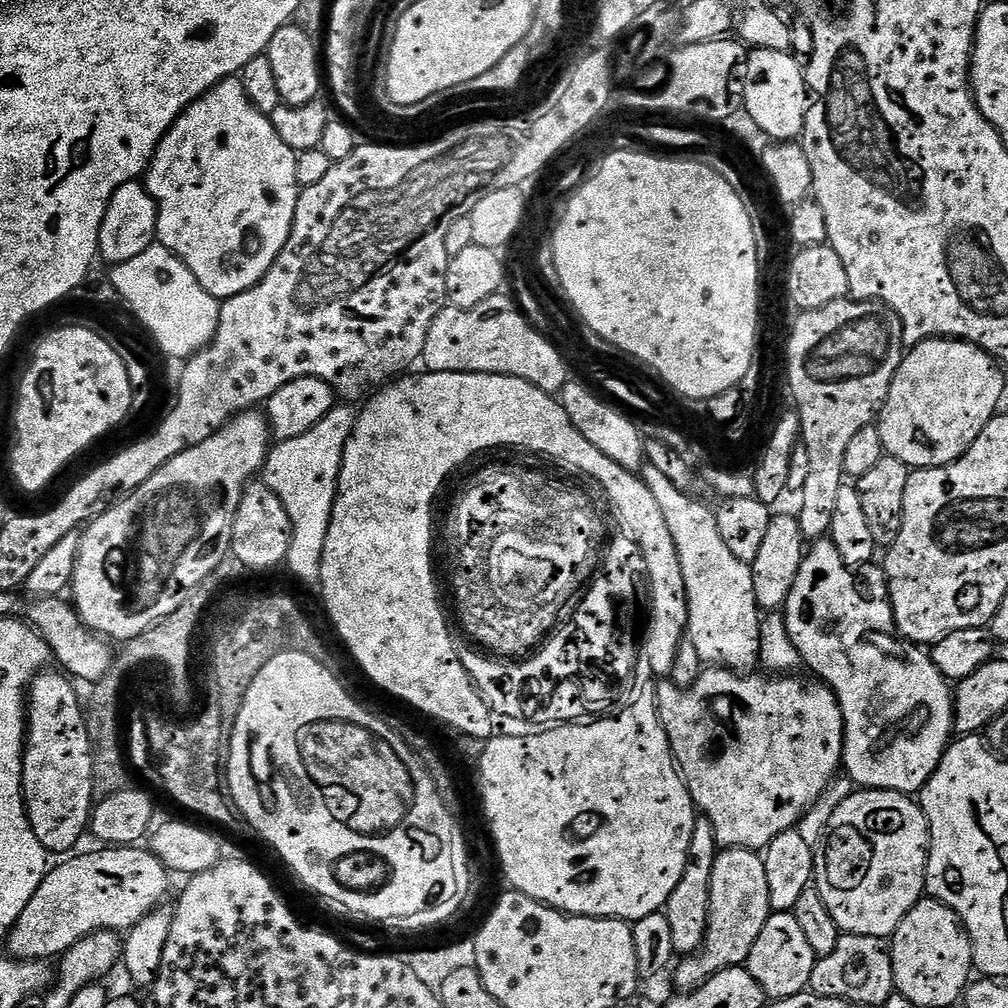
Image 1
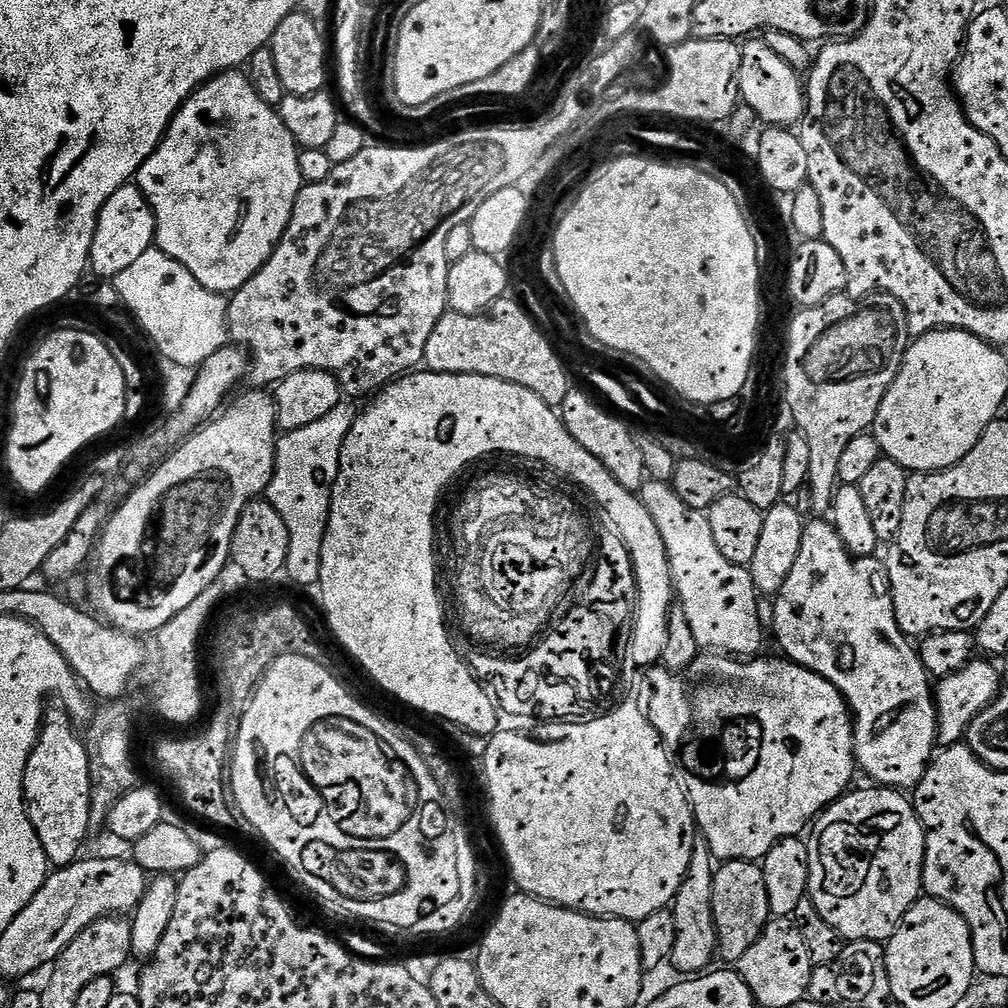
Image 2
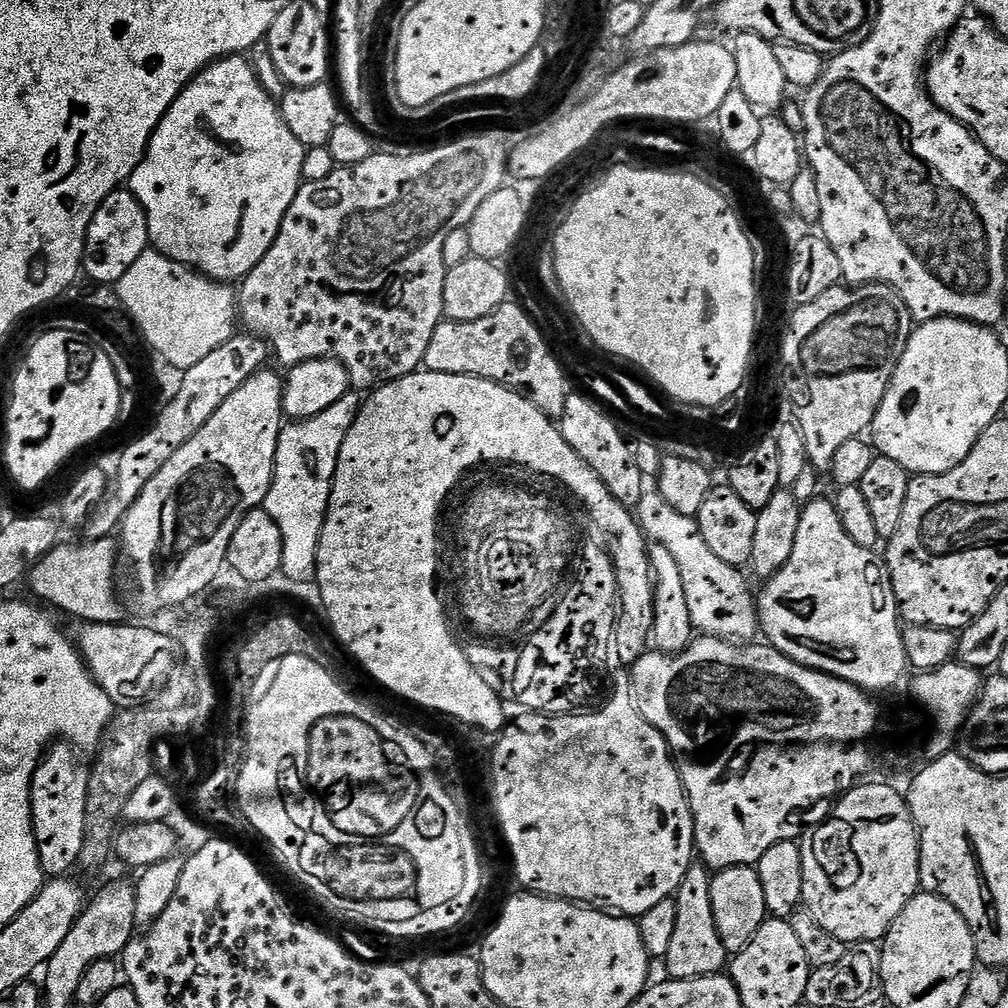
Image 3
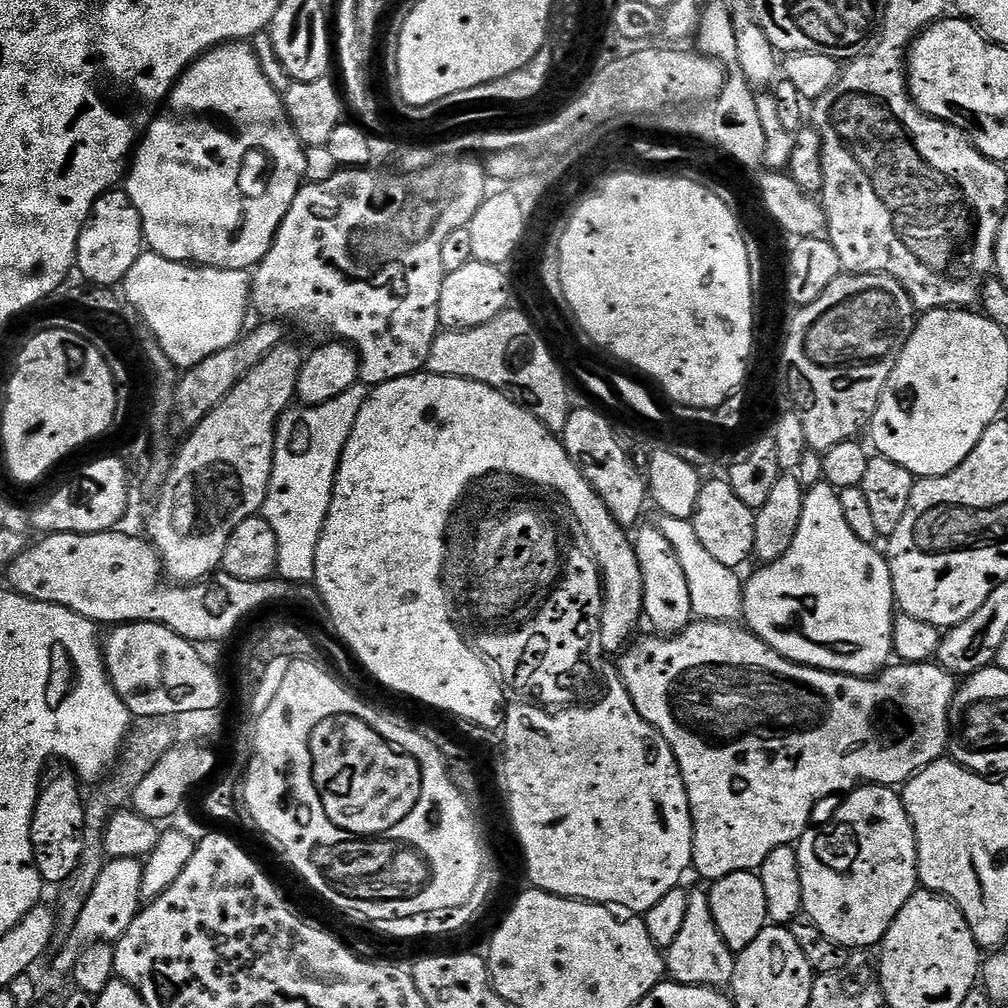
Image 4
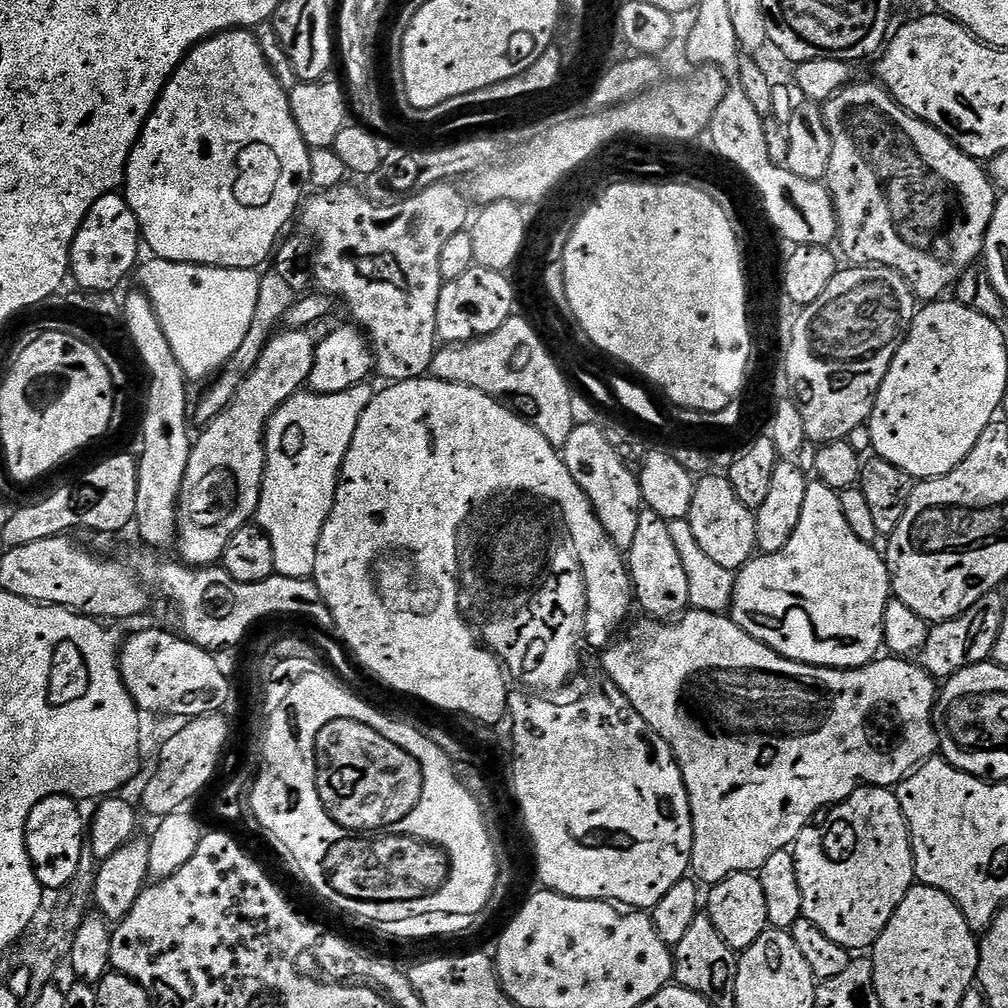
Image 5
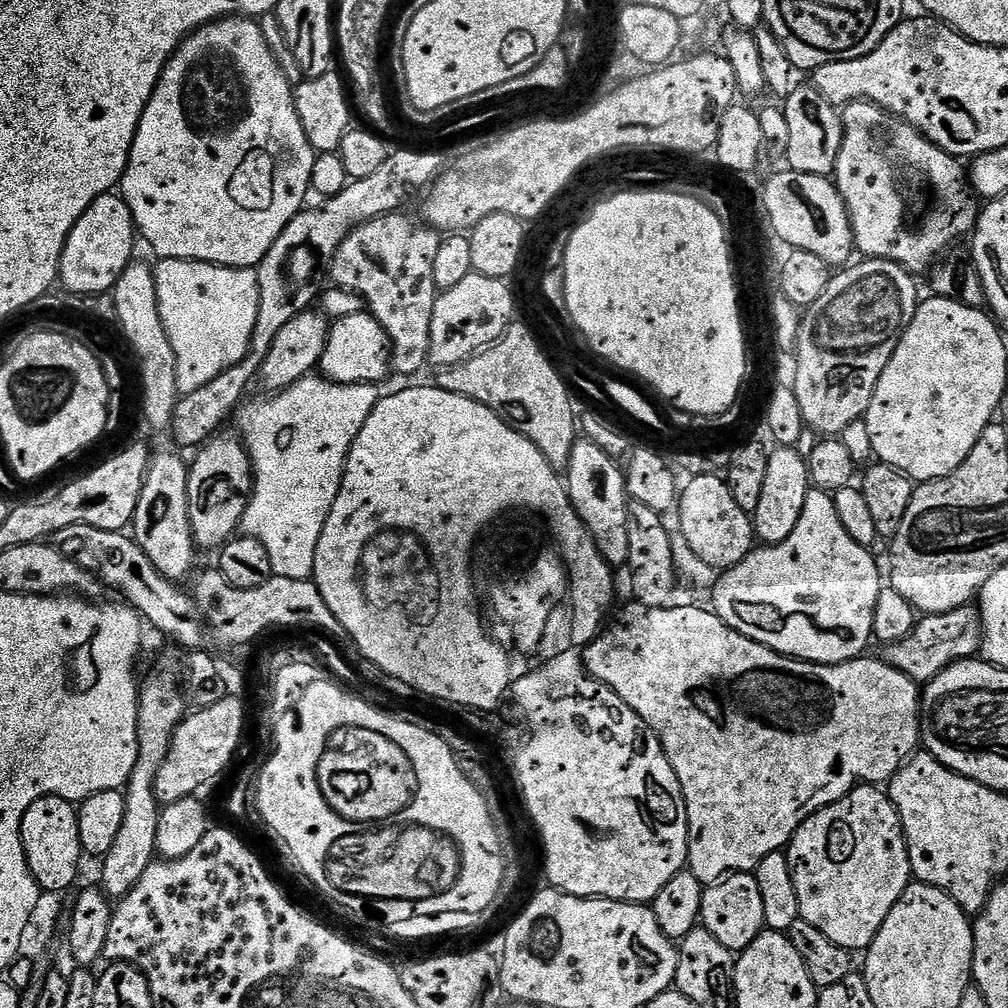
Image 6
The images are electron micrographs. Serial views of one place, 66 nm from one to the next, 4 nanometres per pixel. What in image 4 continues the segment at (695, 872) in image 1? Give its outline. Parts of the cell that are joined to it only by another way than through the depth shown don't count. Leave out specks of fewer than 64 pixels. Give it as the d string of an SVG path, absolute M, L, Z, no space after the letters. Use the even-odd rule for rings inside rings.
M689 891L688 905L686 906L686 918L682 921L682 931L678 938L674 938L674 946L666 949L666 972L677 984L697 984L700 988L715 988L724 990L729 987L734 978L734 966L736 965L737 953L726 946L718 926L714 922L714 914L710 910L710 898L707 891Z

